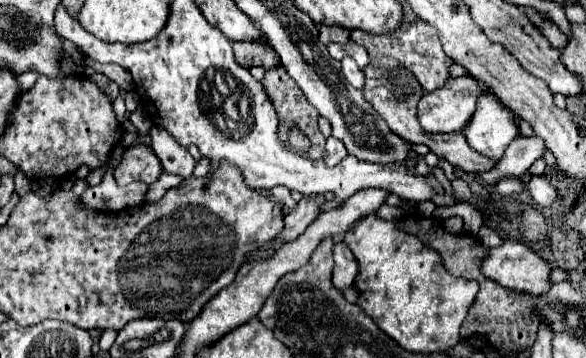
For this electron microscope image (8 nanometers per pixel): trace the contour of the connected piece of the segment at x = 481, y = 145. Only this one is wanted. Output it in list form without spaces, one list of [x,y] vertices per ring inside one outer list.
[[[482,93],[476,103],[476,111],[462,129],[468,145],[498,161],[506,147],[520,135],[514,113],[492,93]]]

